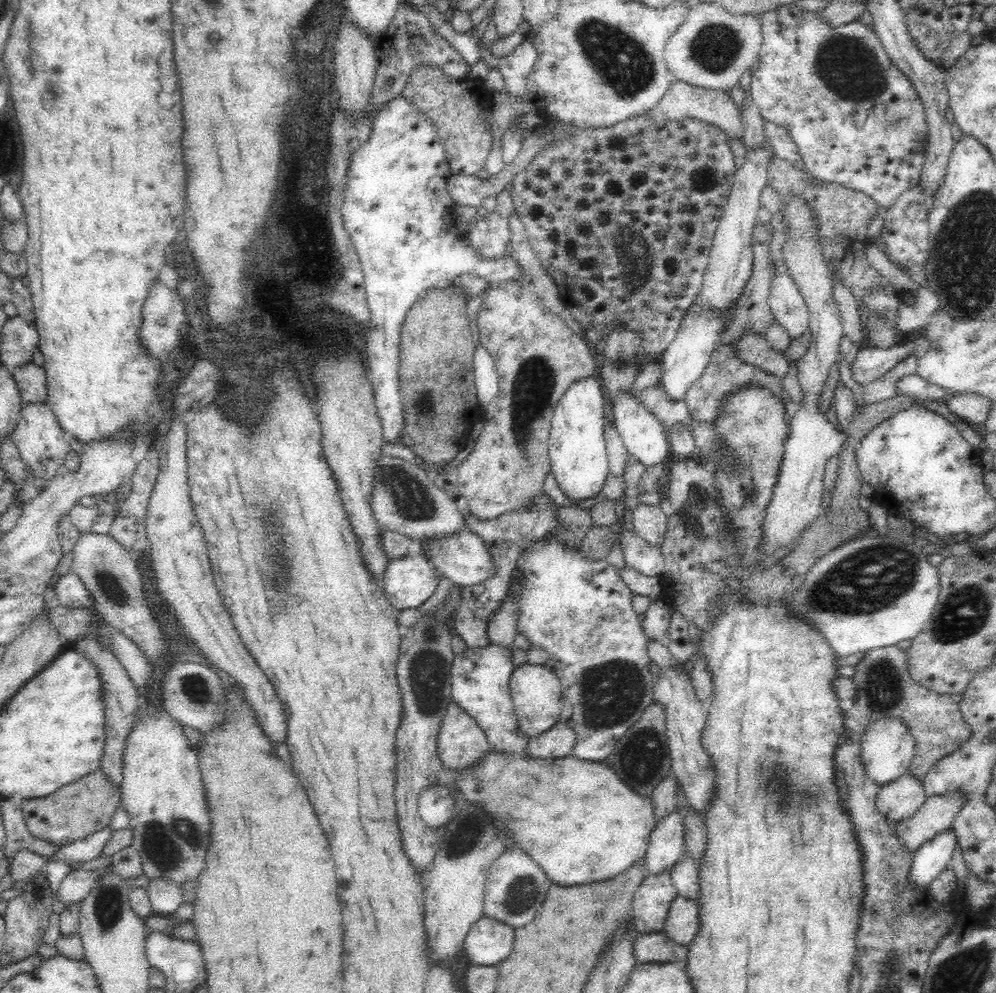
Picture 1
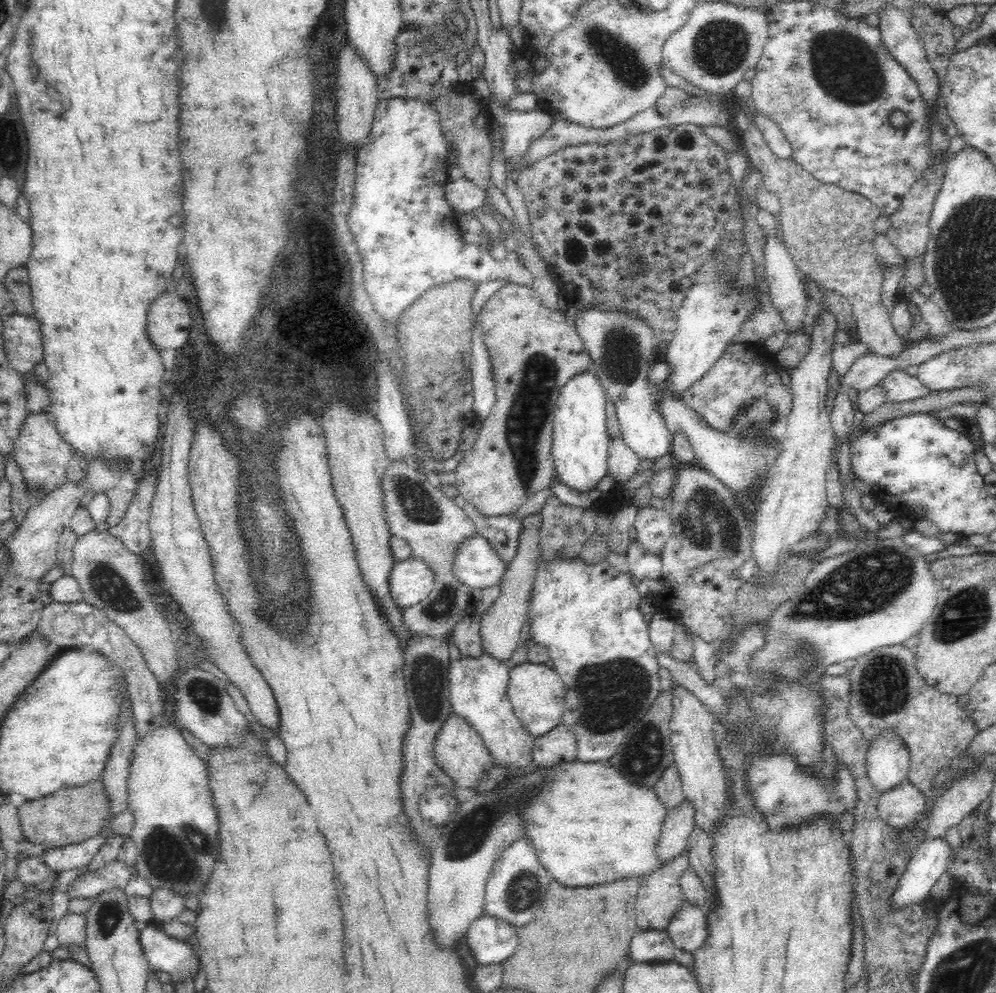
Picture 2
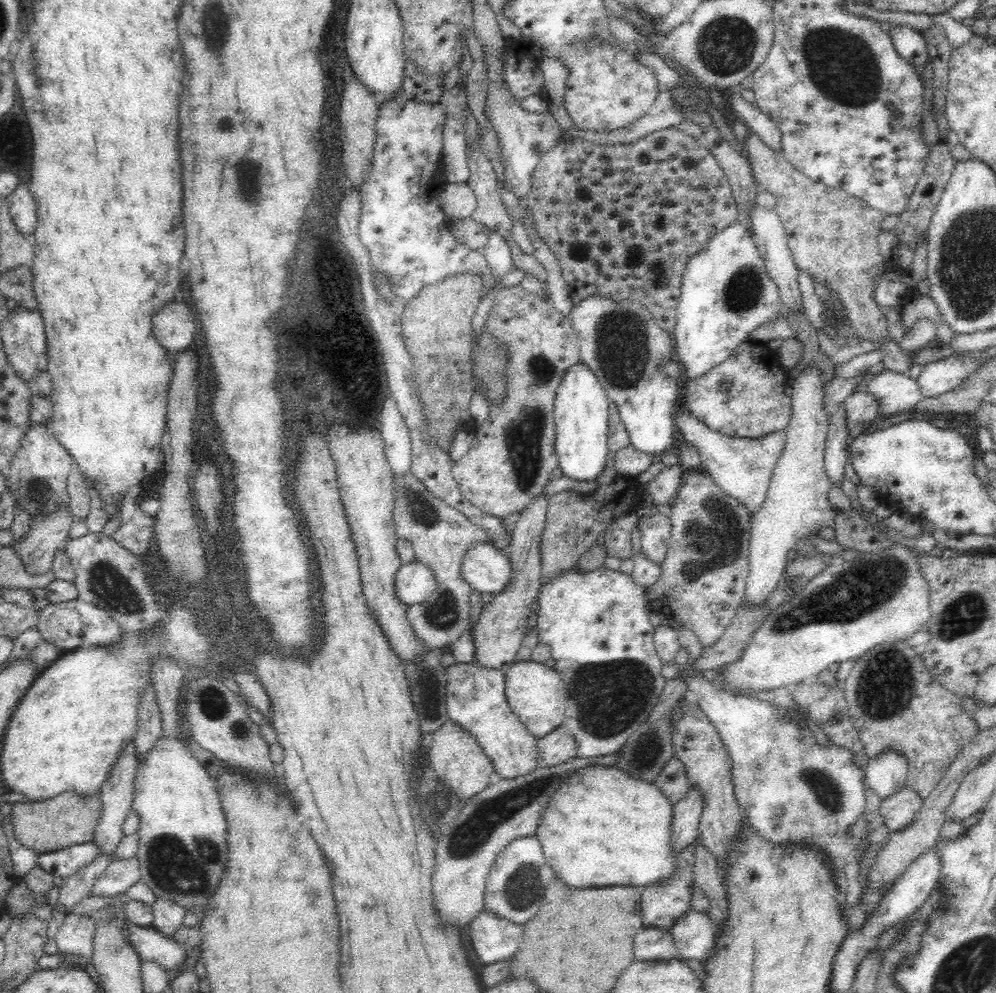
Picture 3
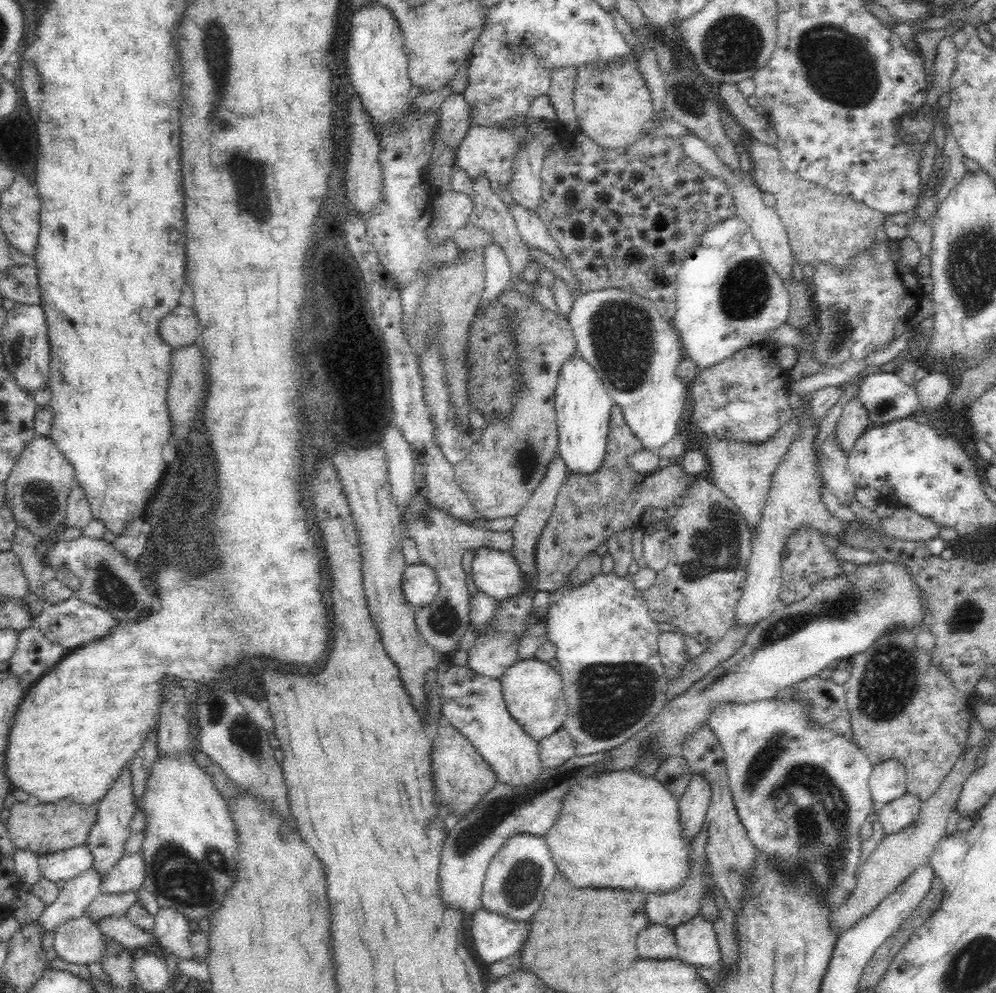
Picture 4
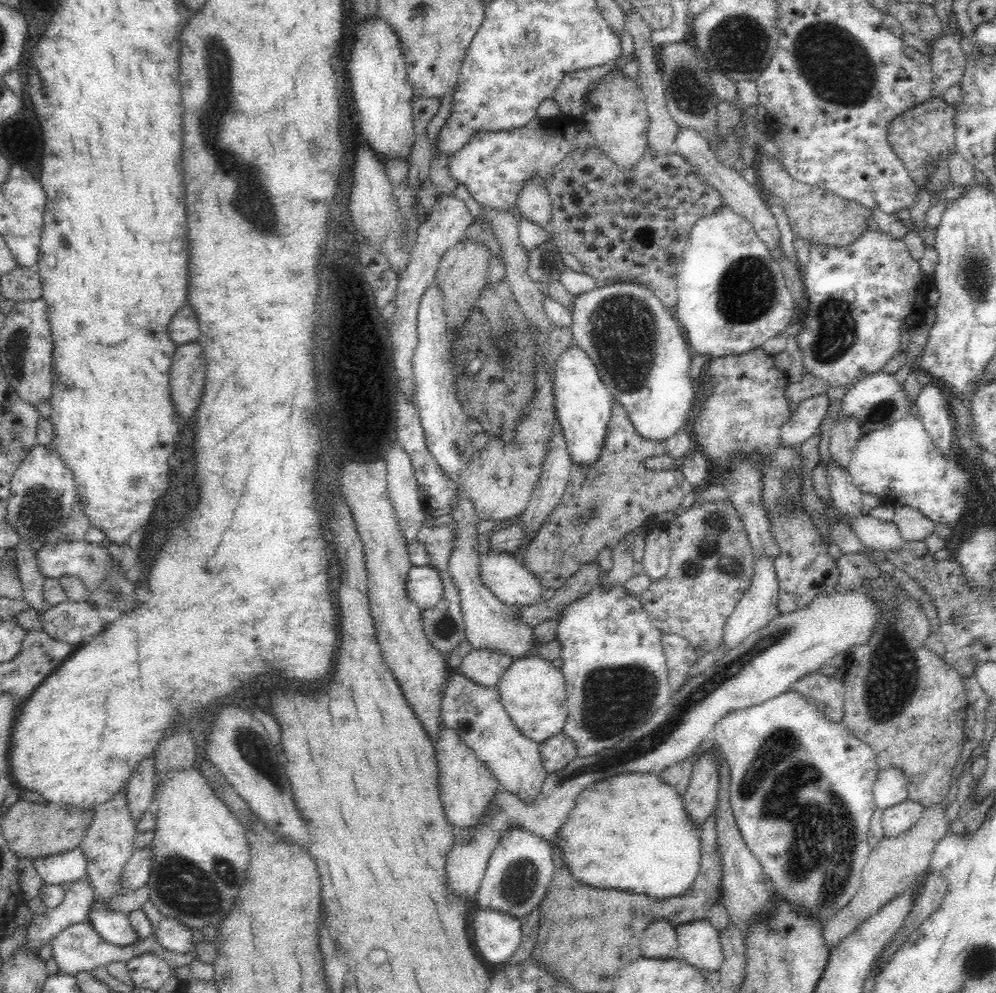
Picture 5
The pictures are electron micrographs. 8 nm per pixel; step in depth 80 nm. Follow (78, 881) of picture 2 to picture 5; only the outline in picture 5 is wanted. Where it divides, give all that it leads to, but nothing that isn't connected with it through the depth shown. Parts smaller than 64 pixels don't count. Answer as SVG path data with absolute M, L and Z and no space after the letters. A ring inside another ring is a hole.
M151 845L136 849L121 874L121 885L127 891L136 890L149 881L153 867Z

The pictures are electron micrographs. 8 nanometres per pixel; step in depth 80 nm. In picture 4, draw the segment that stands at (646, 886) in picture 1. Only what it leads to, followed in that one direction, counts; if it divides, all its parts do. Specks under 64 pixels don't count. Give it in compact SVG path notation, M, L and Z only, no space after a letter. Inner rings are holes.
M704 824L700 829L700 832L696 833L696 836L692 839L691 846L691 860L693 860L695 866L691 868L691 874L688 875L687 881L677 888L674 892L669 893L646 893L646 916L648 916L651 924L665 924L668 928L674 928L679 924L688 922L696 915L700 915L700 907L703 903L703 898L708 894L709 888L707 888L708 879L706 876L707 858L706 843L709 837L709 828L707 824Z

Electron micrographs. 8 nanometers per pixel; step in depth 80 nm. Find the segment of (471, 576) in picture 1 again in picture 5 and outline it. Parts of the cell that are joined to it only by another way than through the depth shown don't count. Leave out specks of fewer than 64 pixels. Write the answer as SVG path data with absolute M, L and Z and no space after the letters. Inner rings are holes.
M492 549L480 559L480 577L502 602L520 608L540 601L545 589L540 578L532 575L512 553Z

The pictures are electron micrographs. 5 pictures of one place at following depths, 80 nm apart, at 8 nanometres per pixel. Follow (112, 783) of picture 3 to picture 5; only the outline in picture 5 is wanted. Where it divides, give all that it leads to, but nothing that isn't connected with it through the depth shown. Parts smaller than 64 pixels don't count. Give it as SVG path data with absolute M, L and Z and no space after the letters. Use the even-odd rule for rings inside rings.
M122 788L120 794L116 794L109 801L104 801L104 804L99 804L94 809L90 826L86 828L86 834L78 844L86 857L86 878L92 883L97 898L103 900L119 897L127 892L126 888L121 885L121 874L136 850L133 842L138 829L134 826L134 821L130 816L126 792L127 790Z

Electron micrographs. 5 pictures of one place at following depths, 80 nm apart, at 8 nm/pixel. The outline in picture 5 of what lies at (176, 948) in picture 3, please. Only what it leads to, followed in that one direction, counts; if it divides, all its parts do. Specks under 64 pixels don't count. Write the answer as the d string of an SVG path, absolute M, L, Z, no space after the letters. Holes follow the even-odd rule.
M100 898L90 904L87 920L92 929L110 944L128 946L134 944L138 937L136 931L129 923L129 916L121 910L112 910L105 906L105 901Z

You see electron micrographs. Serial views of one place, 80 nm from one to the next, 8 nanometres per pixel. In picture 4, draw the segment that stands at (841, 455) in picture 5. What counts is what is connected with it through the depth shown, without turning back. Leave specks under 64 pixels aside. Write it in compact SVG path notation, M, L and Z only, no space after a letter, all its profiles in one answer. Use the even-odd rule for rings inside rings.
M852 399L844 405L843 413L836 422L832 437L838 447L847 454L855 447L858 437L868 428L866 409L858 399Z

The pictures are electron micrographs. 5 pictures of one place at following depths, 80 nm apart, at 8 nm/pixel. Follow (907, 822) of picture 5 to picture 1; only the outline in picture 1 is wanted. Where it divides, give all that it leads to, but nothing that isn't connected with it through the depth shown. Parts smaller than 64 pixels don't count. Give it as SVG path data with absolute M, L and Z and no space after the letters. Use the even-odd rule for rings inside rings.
M909 773L879 789L876 809L890 822L912 818L927 800L922 781Z

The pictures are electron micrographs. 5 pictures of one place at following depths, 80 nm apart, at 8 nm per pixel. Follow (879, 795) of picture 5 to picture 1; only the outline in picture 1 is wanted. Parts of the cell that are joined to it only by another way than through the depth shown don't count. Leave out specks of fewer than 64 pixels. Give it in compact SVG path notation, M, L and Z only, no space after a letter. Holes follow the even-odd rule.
M887 718L874 721L861 733L862 762L867 777L872 779L879 788L898 780L909 772L909 766L914 756L914 739L908 727L896 718Z

